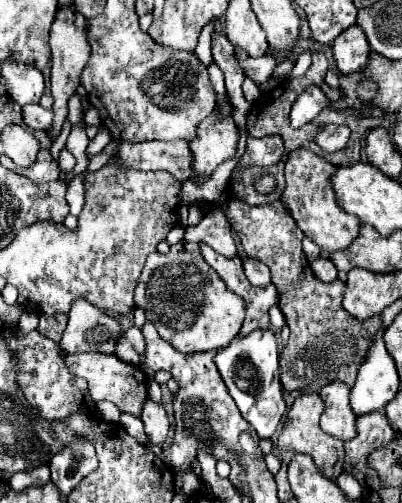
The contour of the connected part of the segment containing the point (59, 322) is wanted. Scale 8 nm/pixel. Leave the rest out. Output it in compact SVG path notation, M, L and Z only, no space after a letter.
M40 313L38 331L42 335L46 335L48 339L52 339L52 341L58 343L60 341L60 335L64 333L66 319L68 319L68 315L46 315L46 313Z

